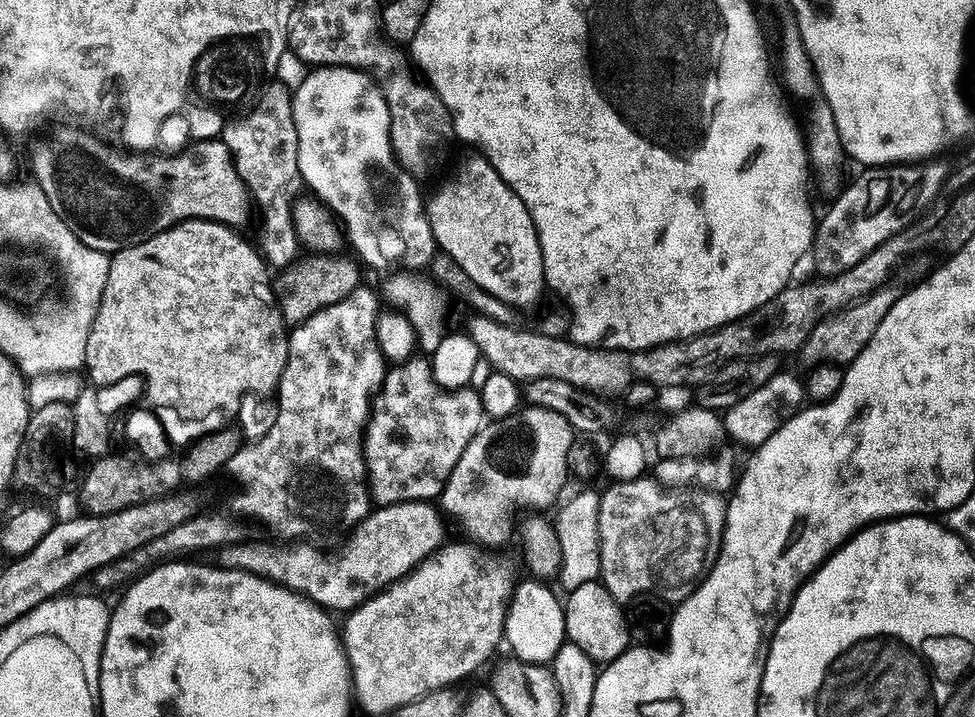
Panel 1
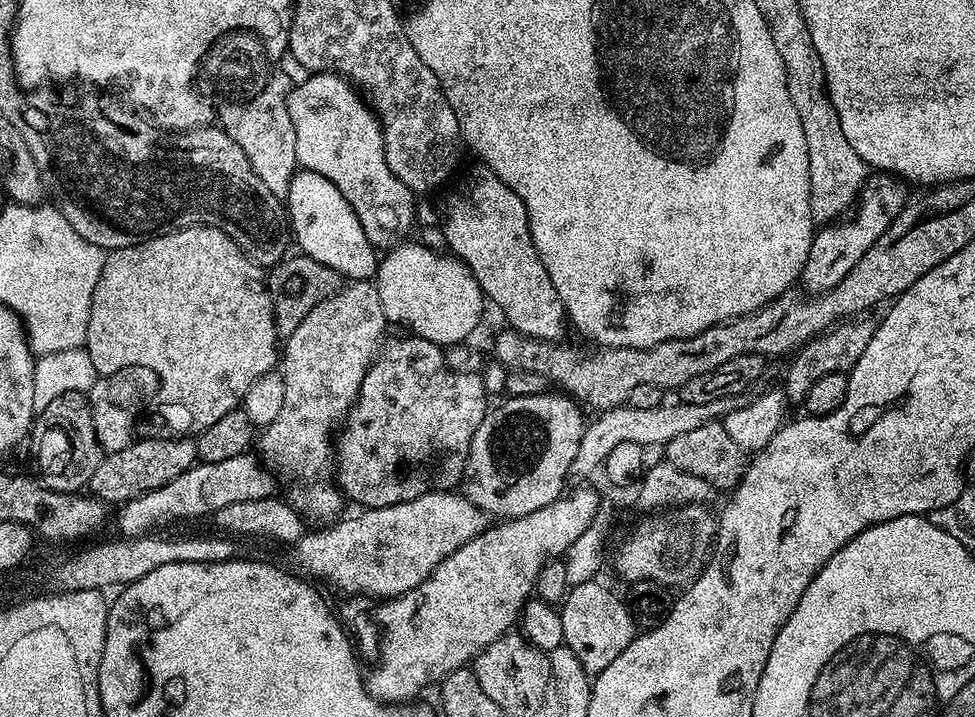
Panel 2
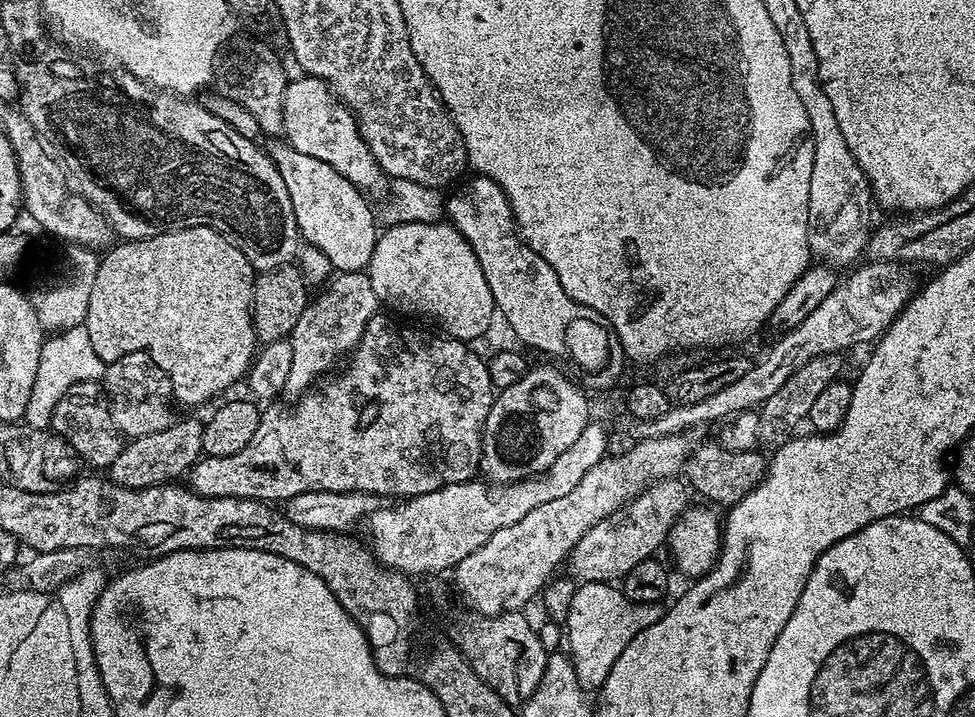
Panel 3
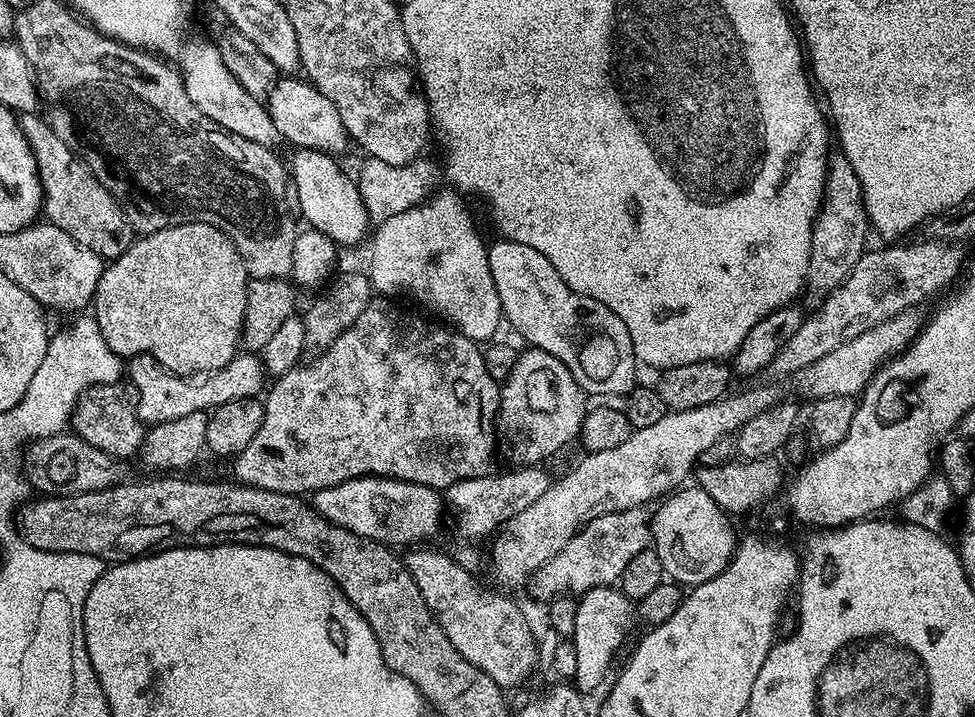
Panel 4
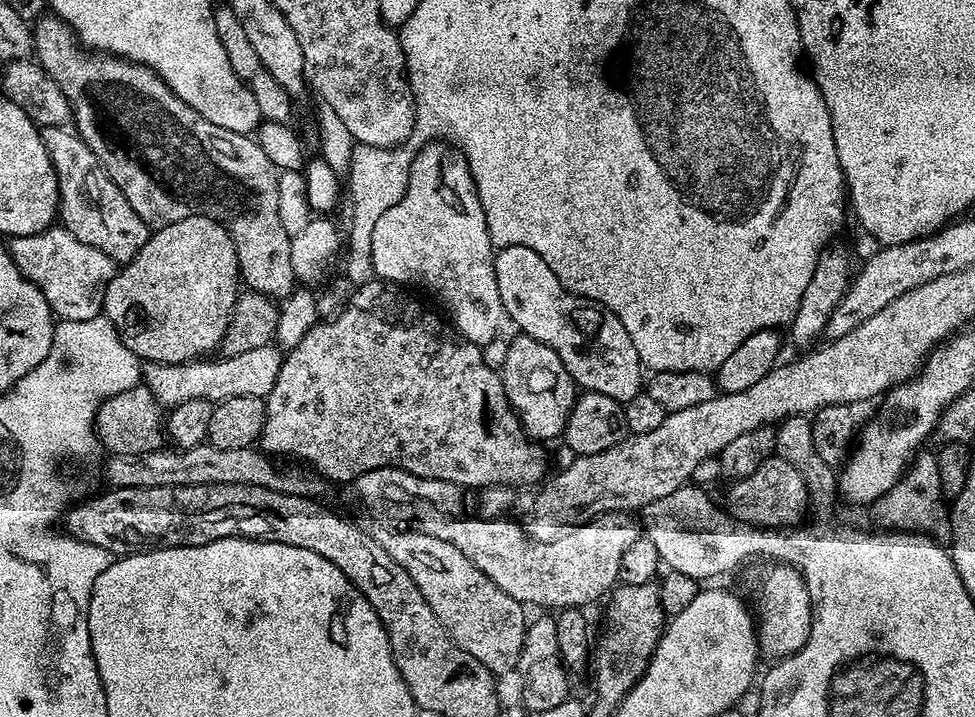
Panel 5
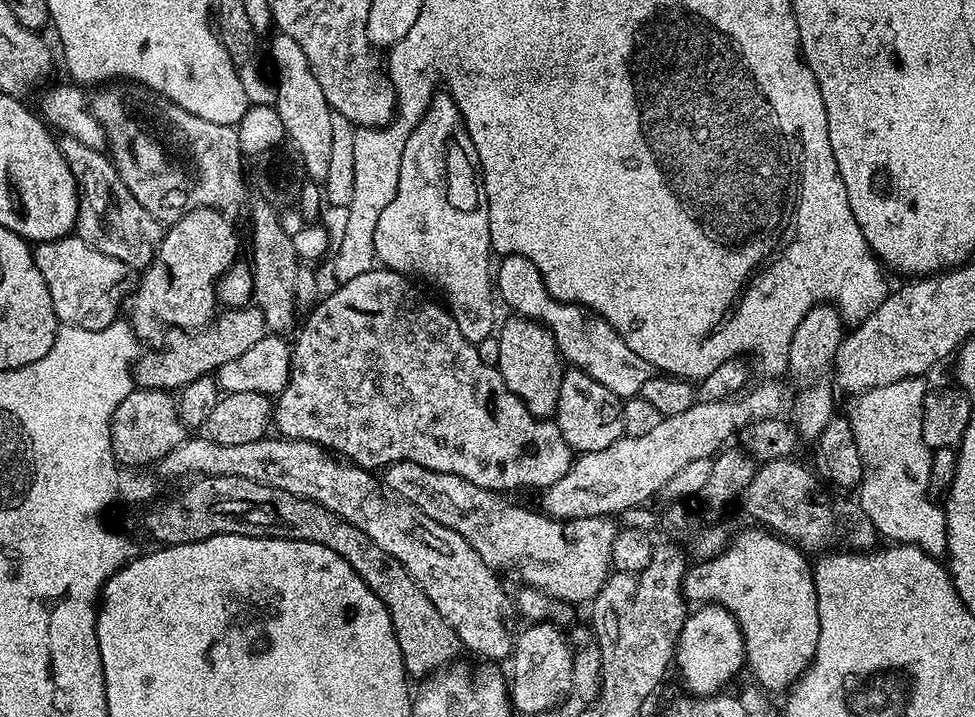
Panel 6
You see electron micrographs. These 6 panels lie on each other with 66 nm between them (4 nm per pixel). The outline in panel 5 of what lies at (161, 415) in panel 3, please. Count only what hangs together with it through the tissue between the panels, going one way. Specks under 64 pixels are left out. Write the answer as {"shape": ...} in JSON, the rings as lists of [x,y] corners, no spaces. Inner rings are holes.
{"shape":[[[267,344],[258,350],[246,350],[246,354],[224,356],[220,360],[204,358],[186,364],[145,363],[142,368],[142,382],[152,391],[152,396],[165,409],[176,408],[180,403],[191,399],[204,399],[219,402],[239,396],[259,396],[266,398],[278,382],[278,370],[282,352],[279,347]]]}

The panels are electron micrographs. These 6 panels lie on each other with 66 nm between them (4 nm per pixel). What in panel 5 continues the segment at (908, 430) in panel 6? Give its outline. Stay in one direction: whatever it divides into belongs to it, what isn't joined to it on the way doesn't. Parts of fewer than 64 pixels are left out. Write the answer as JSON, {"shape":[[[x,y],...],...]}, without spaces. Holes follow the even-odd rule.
{"shape":[[[917,452],[915,460],[908,466],[908,471],[888,493],[871,505],[870,512],[876,515],[876,520],[880,523],[877,525],[881,529],[927,534],[937,542],[951,541],[950,508],[938,478],[936,452]]]}

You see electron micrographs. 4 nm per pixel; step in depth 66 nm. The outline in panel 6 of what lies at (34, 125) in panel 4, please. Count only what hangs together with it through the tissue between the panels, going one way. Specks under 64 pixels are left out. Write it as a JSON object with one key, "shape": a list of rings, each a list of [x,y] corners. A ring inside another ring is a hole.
{"shape":[[[63,135],[58,142],[59,150],[74,174],[76,186],[80,189],[80,205],[75,231],[94,250],[106,254],[110,258],[118,258],[118,262],[128,265],[133,270],[143,270],[156,256],[160,240],[166,231],[161,224],[130,190],[126,190],[126,182],[118,174],[111,157],[101,149],[83,145],[73,136]]]}

